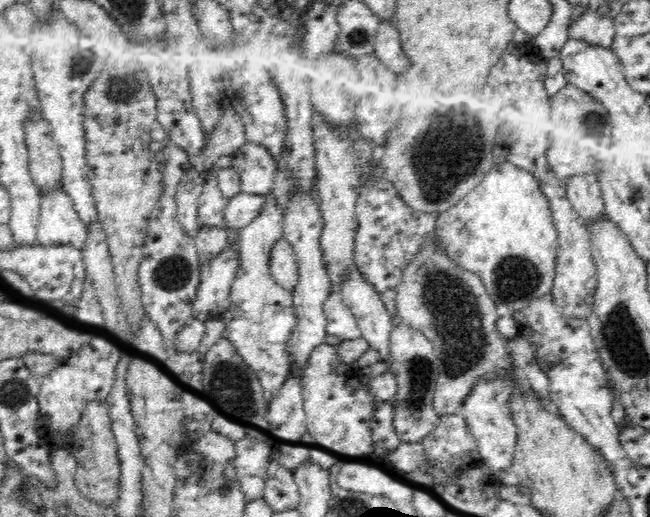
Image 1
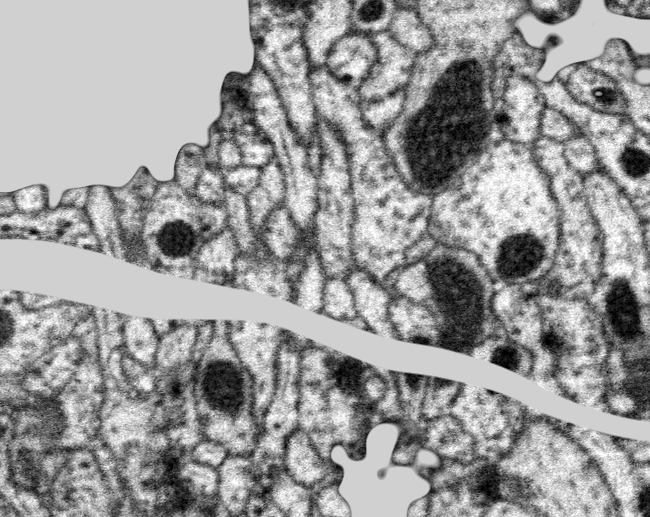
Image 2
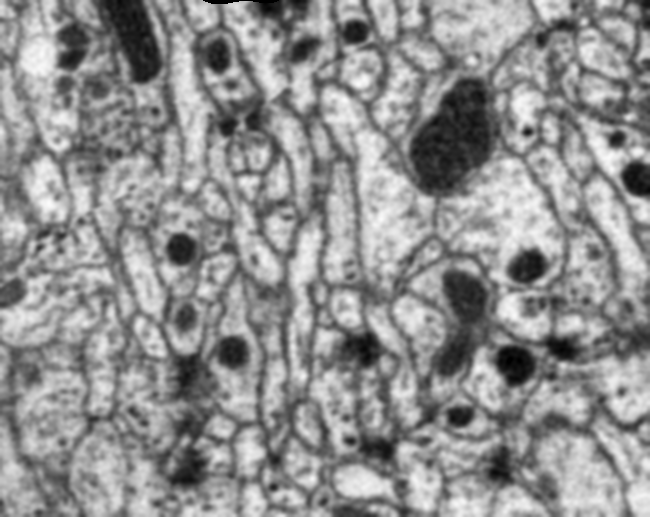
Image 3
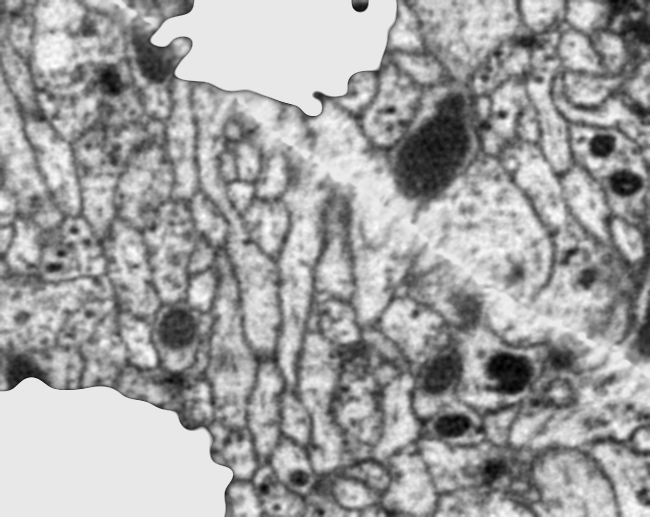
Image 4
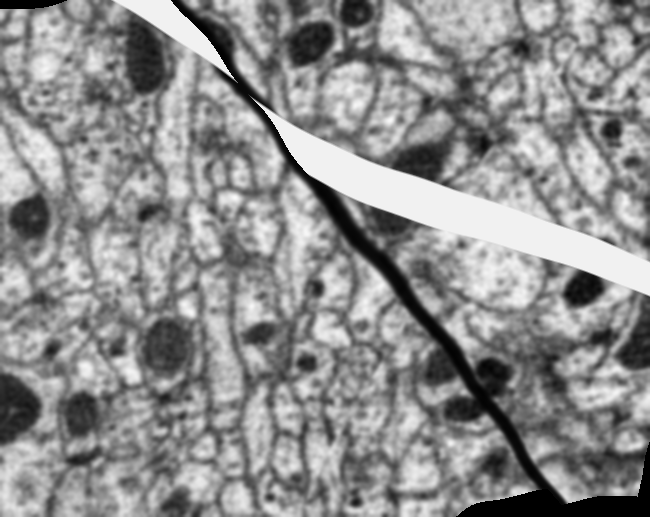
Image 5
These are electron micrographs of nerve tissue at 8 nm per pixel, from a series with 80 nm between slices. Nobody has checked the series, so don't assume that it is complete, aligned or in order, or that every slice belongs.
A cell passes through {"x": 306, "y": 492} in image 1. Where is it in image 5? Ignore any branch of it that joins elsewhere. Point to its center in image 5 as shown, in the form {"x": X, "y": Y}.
{"x": 287, "y": 461}

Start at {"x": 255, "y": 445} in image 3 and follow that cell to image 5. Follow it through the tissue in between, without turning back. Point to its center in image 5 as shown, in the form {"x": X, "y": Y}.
{"x": 232, "y": 458}

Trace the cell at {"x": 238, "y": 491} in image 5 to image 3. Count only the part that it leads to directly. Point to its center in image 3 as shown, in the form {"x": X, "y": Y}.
{"x": 253, "y": 501}

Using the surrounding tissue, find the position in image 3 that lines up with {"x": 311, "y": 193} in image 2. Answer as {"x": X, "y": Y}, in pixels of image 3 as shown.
{"x": 318, "y": 197}

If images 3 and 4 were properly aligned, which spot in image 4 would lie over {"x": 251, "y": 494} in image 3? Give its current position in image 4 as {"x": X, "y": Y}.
{"x": 245, "y": 505}

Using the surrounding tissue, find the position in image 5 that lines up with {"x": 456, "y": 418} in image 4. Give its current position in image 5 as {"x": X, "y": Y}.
{"x": 468, "y": 403}

